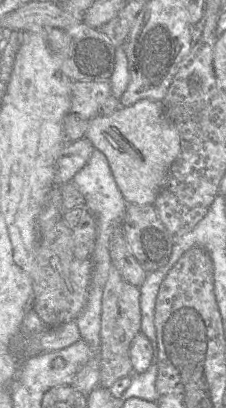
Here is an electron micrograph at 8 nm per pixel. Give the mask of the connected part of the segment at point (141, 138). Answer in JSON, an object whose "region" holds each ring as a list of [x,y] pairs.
{"region":[[[149,99],[118,108],[107,116],[95,116],[89,122],[86,137],[106,156],[127,204],[152,205],[180,151],[178,130],[166,115],[163,103]]]}

